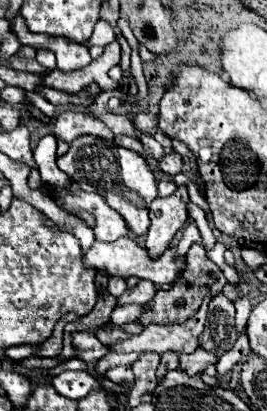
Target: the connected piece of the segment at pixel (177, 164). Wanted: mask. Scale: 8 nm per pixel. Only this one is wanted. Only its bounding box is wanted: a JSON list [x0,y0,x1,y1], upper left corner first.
[159,153,183,175]

